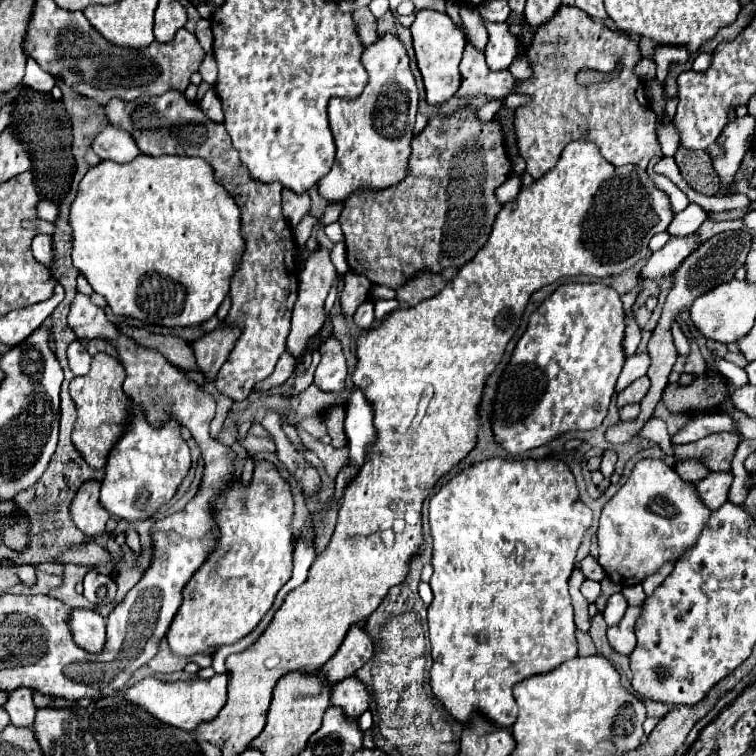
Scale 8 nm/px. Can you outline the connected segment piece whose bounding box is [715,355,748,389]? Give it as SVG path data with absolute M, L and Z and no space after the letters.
M715 355L715 363L722 375L724 375L730 382L734 389L743 387L748 384L748 377L743 368L736 366L735 364L721 359Z

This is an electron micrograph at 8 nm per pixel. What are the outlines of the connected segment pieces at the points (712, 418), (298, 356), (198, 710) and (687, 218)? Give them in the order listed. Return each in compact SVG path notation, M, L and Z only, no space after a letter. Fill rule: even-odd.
M715 411L715 413L699 413L693 419L689 419L673 437L671 443L691 443L697 439L703 439L715 431L733 431L733 419L723 413L723 411Z
M317 249L315 253L309 255L303 271L301 271L301 283L299 283L299 297L293 309L293 319L291 319L291 333L287 337L287 353L295 357L297 363L303 363L303 355L307 353L307 343L309 339L323 327L323 321L327 319L325 313L325 299L329 295L329 289L337 277L335 265L331 263L329 251L327 249Z
M215 675L211 679L187 679L187 681L175 681L175 683L165 683L153 677L147 677L139 681L135 687L125 691L125 699L143 707L149 711L153 717L167 725L175 725L179 729L193 731L197 725L211 721L217 717L217 713L223 709L227 697L227 675Z
M689 203L685 211L675 215L675 219L673 219L673 223L669 225L667 231L669 231L671 237L691 235L691 233L695 233L699 229L699 225L705 221L705 217L707 217L707 213L699 205Z

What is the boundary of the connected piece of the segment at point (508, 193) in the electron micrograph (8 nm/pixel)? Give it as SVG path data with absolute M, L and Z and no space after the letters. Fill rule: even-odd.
M513 175L509 177L499 189L497 189L497 199L501 203L507 203L507 201L513 201L521 191L521 175Z

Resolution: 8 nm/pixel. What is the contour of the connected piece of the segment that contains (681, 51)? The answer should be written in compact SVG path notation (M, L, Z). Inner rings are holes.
M657 45L655 47L655 53L651 57L657 65L657 83L661 87L665 87L665 79L667 79L667 73L669 73L669 67L671 63L685 63L687 61L687 53L685 53L685 47L669 47L669 45Z

